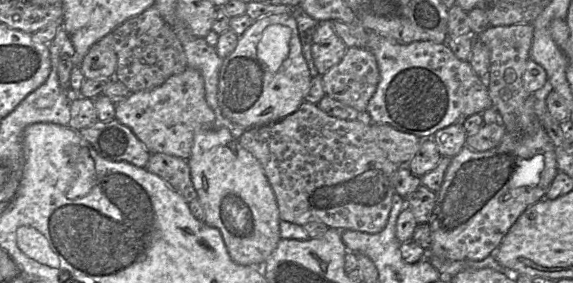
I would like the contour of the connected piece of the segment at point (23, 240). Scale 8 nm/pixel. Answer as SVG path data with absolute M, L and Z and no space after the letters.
M30 226L18 227L16 242L20 250L28 257L41 264L58 267L57 255L52 251L45 236L35 228Z

